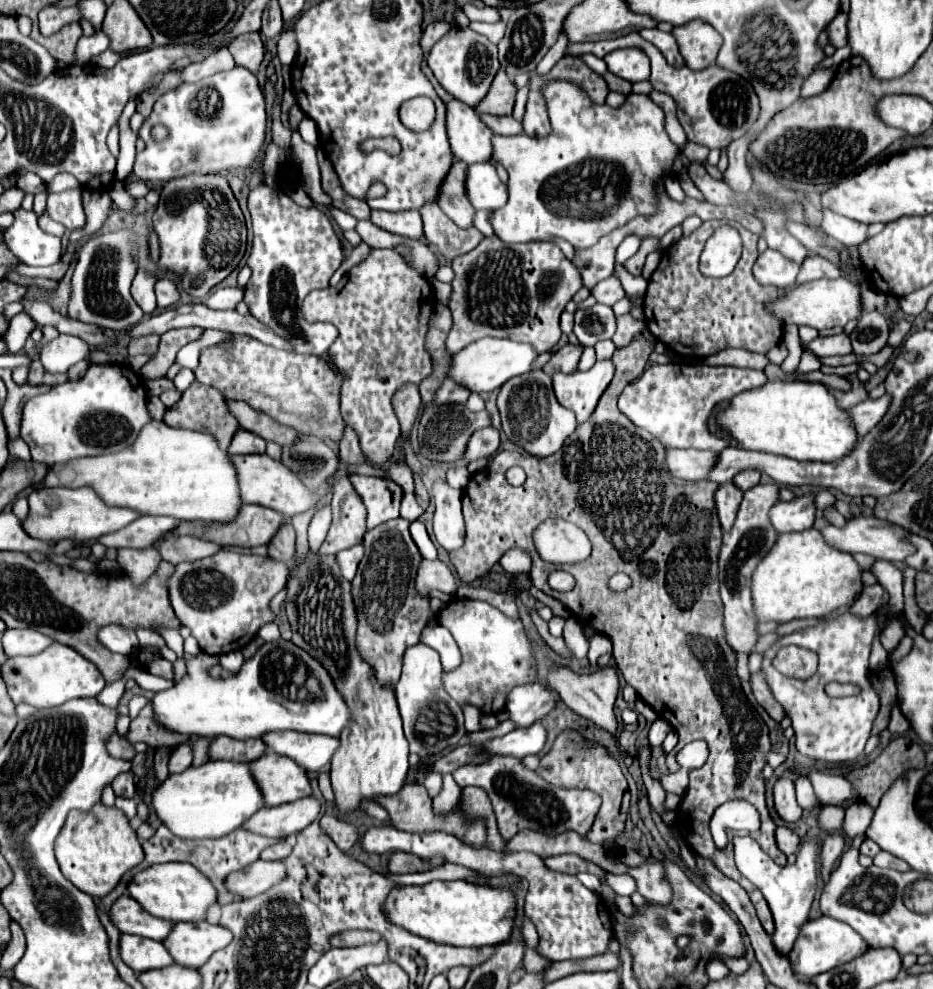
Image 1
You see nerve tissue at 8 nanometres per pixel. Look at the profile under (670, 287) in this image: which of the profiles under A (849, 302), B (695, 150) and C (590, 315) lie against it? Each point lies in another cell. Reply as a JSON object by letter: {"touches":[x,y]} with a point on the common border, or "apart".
{"A":{"touches":[771,309]},"B":"apart","C":"apart"}

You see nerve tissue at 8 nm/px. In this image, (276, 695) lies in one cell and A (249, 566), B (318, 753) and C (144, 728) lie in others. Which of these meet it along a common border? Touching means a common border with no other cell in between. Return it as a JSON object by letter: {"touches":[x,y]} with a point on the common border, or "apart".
{"A":{"touches":[209,653]},"B":{"touches":[300,731]},"C":{"touches":[164,725]}}

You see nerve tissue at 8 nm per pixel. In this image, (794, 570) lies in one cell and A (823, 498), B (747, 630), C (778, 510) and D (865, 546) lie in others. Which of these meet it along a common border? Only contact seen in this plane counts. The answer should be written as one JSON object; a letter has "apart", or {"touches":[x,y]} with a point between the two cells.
{"A":"apart","B":{"touches":[750,581]},"C":{"touches":[797,531]},"D":{"touches":[831,545]}}

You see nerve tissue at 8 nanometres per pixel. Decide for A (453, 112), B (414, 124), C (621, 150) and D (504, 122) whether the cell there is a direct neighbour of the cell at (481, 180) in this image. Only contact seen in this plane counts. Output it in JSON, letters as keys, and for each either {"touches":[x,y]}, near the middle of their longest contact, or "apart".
{"A":{"touches":[479,162]},"B":"apart","C":{"touches":[507,199]},"D":"apart"}

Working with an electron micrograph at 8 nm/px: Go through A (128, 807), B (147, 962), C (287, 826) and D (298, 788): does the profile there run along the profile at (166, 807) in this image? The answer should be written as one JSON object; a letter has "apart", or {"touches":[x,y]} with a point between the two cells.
{"A":"apart","B":"apart","C":{"touches":[253,815]},"D":{"touches":[257,784]}}

